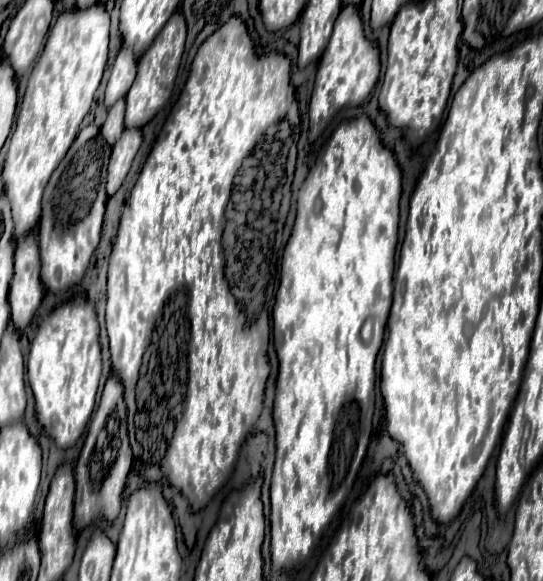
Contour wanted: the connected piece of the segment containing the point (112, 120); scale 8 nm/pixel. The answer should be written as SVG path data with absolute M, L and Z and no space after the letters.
M125 100L117 102L117 104L109 110L109 116L107 116L107 120L105 120L103 128L101 128L101 136L105 138L105 142L107 142L109 146L113 146L113 144L121 138L121 134L123 134L123 130L125 130L123 118L125 118Z

